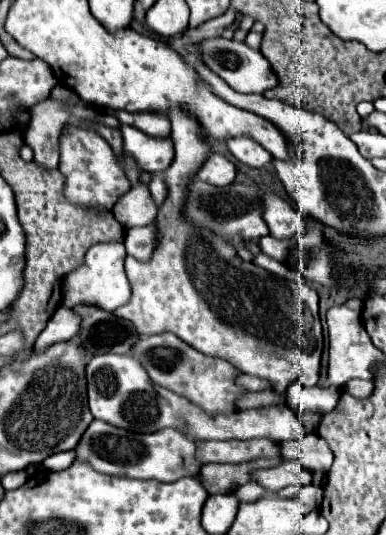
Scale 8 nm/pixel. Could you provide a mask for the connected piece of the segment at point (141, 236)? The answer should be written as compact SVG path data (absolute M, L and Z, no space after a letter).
M156 222L142 226L142 228L130 228L126 230L126 238L124 238L124 246L126 246L126 254L134 256L134 258L152 258L154 250L158 244L158 226Z

